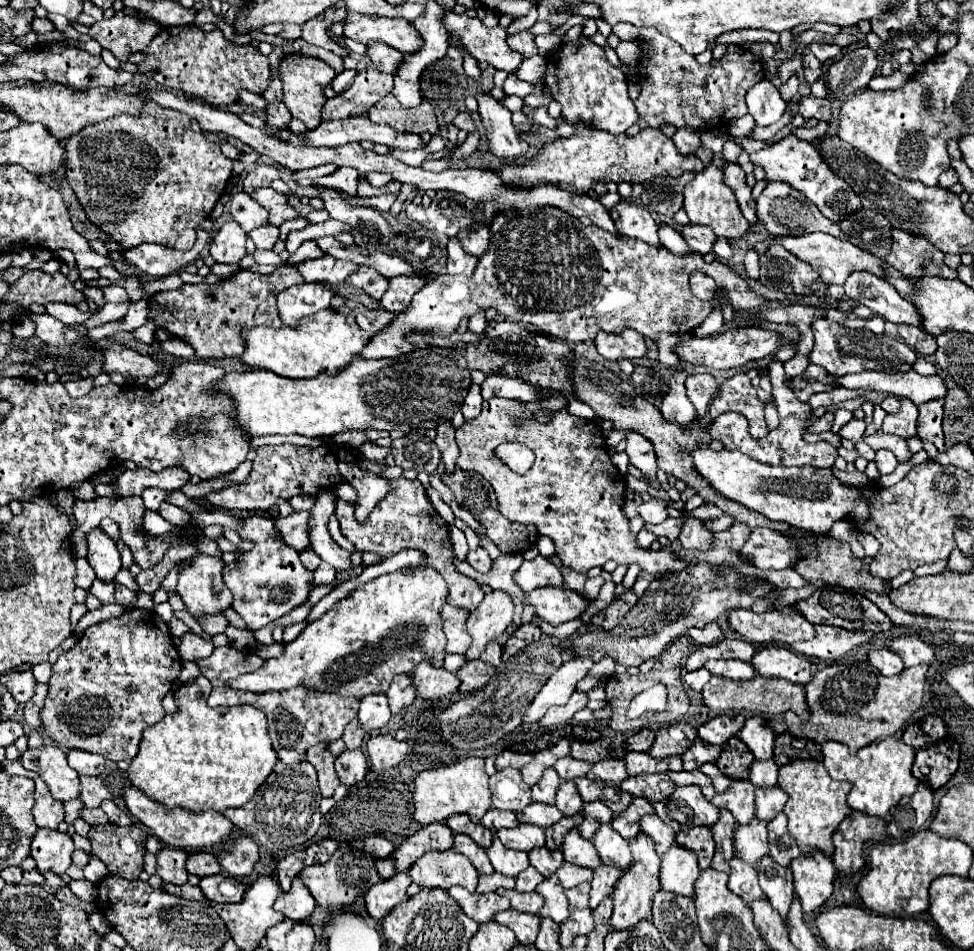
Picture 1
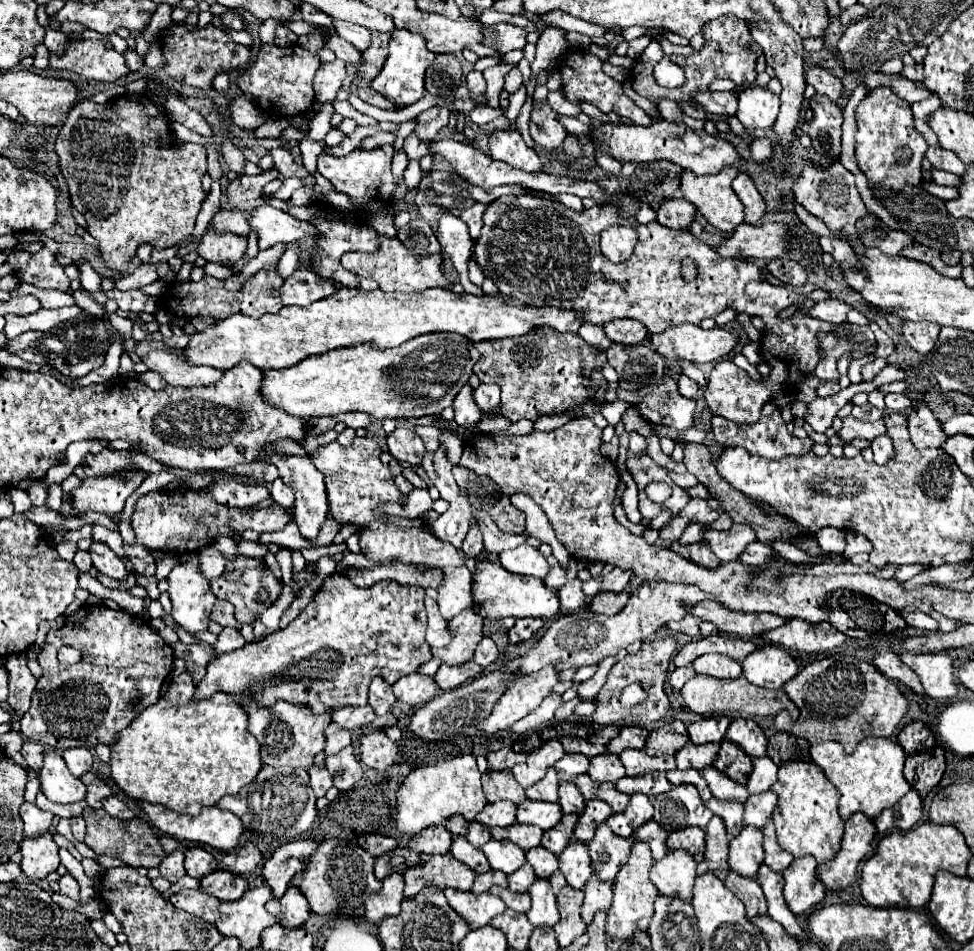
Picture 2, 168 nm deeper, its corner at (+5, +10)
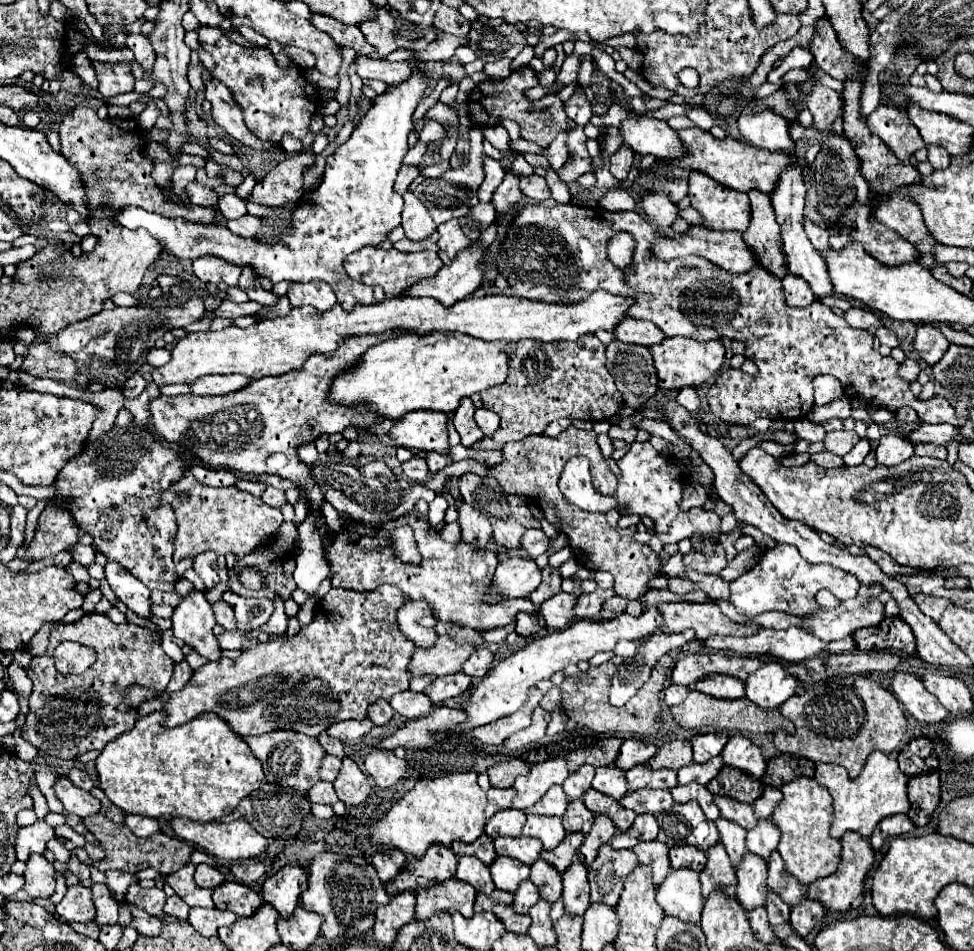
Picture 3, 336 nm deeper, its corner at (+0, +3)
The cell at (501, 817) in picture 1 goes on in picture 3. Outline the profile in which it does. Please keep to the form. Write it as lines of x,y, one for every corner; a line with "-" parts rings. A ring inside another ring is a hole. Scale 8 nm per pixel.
507,808
487,820
485,834
491,838
499,838
499,836
513,836
515,838
515,836
521,836
523,824
525,824
525,812

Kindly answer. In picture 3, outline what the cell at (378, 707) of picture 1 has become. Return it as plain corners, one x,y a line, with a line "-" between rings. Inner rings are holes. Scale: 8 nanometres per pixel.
369,718
345,720
345,722
339,722
339,724
333,724
327,730
327,734
341,740
341,742
351,742
351,740
357,740
357,738
365,736
371,728
373,728
373,722

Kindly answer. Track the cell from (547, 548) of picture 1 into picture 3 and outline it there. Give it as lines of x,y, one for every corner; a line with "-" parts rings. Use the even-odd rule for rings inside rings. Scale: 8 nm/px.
565,546
563,550
557,550
555,554
551,554
551,556
549,556
549,564
551,564
551,566
555,566
555,568
559,568
559,566
561,566
563,562
567,562
571,556
573,556
573,554
571,554
571,548
569,548
569,546

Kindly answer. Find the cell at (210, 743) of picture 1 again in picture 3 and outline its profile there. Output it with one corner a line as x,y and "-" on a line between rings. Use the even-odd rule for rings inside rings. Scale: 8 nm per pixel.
151,712
149,716
139,718
129,732
107,744
107,748
103,748
103,752
95,760
99,788
127,814
141,814
149,818
183,816
197,822
211,822
215,818
231,814
241,798
249,796
263,784
265,774
259,760
253,756
245,740
241,736
235,736
235,732
223,720
219,720
219,716
203,714
175,728
161,726
161,720
163,712

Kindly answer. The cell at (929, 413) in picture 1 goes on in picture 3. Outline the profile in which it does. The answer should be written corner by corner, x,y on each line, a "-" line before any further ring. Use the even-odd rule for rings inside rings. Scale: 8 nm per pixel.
915,444
915,454
929,458
947,458
947,448
935,444

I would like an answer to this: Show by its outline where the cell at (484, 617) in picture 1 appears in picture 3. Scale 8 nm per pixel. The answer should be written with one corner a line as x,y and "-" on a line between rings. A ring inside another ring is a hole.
439,636
431,648
415,648
415,652
411,656
411,664
407,666
407,670
411,672
411,676
447,676
447,674
455,674
455,672
461,670
463,662
473,652
475,652
473,644
459,646
449,636

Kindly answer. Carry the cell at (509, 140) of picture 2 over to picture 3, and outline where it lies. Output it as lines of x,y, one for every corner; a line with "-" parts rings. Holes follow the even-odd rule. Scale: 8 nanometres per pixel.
523,176
521,178
521,192
535,202
545,202
551,198
549,186
547,186
545,178
541,178
541,176

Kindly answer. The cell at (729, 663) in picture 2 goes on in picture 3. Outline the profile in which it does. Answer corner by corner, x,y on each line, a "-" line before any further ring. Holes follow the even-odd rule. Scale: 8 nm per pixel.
707,676
695,684
695,690
719,700
745,698
745,684
731,676

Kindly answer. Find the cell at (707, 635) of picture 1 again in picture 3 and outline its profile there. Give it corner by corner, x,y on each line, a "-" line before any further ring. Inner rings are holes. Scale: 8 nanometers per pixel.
689,630
681,634
665,634
665,632
651,634
645,642
637,646
637,654
633,658
627,658
613,674
609,688
609,704
611,706
627,704
627,700
635,696
637,690
649,680
649,674
653,666
659,662
659,658
671,654
673,650
681,648
685,642
693,638
695,636

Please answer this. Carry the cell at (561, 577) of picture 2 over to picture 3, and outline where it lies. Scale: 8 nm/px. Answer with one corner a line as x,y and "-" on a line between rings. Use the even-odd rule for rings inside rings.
545,566
545,568
541,568
541,572
543,572
543,582
529,596
535,606
541,606
541,602
545,602
553,594
561,592
561,574
559,574
559,570
553,568
553,566

